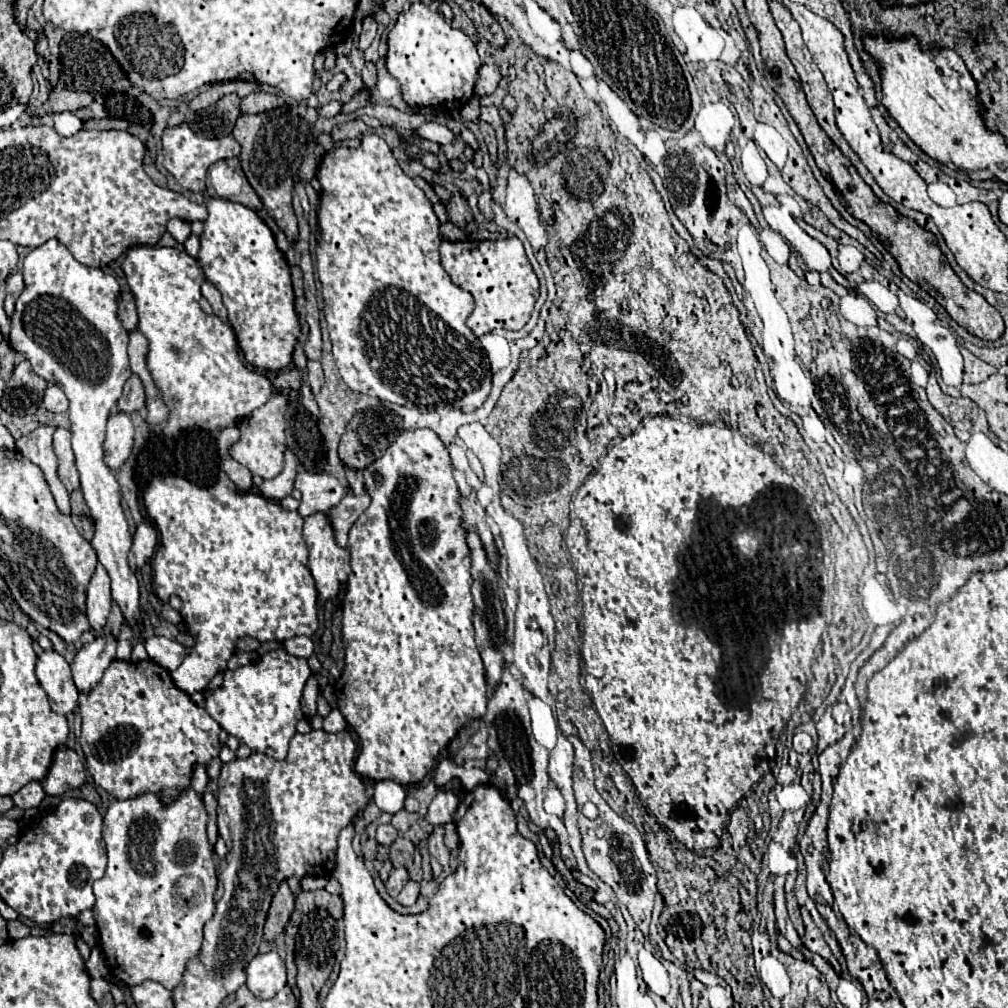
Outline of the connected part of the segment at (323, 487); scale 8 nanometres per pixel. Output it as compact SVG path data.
M302 470L296 476L296 488L302 492L302 502L298 512L302 518L314 510L330 510L346 496L346 488L332 474L312 474Z

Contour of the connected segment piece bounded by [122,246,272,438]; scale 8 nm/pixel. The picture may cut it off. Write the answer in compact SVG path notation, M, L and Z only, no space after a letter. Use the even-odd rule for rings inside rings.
M134 246L126 252L122 262L130 292L134 294L138 308L138 328L150 342L148 368L154 382L162 390L164 402L170 406L170 418L164 426L164 438L172 438L186 428L202 428L218 432L220 428L234 426L240 418L248 416L252 410L262 406L272 394L272 384L264 374L256 374L240 358L240 348L236 344L234 332L218 316L208 316L200 308L200 286L204 282L204 272L196 258L188 256L178 248L158 248L158 246Z

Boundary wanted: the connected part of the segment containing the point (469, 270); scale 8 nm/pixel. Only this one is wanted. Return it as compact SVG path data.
M506 238L494 242L492 240L484 240L484 242L442 240L440 258L452 282L474 296L476 306L466 324L478 338L498 328L522 330L528 324L534 304L538 300L538 278L518 238Z

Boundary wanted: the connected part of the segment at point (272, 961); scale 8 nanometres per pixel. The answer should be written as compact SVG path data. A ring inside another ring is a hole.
M276 950L254 956L246 974L246 986L258 998L272 998L286 986L286 966Z

